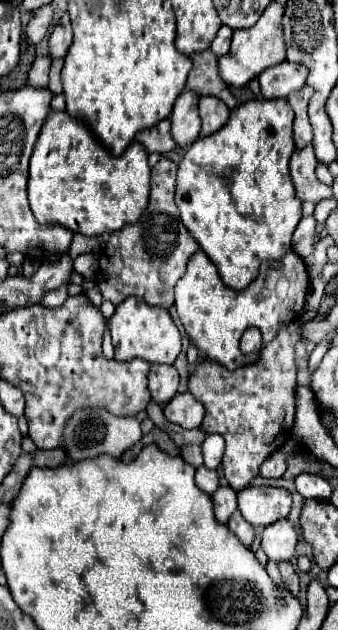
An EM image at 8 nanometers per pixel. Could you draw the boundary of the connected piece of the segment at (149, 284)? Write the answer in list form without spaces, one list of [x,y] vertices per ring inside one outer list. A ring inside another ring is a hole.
[[[160,158],[160,162],[152,168],[152,192],[148,208],[136,224],[128,224],[120,232],[114,232],[100,256],[98,286],[102,296],[112,304],[118,306],[128,296],[142,298],[150,306],[170,308],[174,304],[174,284],[186,272],[186,264],[192,254],[200,248],[184,224],[180,224],[182,220],[174,202],[174,192],[176,164],[168,158]]]

